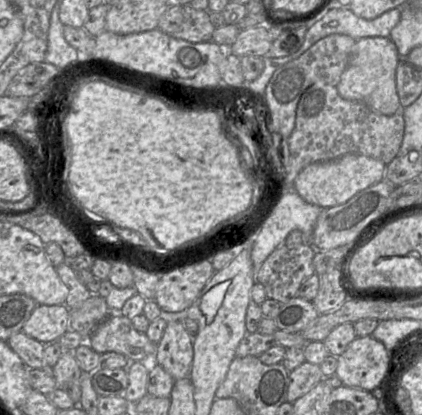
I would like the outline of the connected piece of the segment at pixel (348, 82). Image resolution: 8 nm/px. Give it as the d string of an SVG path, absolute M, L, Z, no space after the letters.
M365 37L356 40L349 57L348 66L337 86L339 95L349 101L365 104L383 115L393 115L401 107L396 89L396 68L400 56L389 37Z

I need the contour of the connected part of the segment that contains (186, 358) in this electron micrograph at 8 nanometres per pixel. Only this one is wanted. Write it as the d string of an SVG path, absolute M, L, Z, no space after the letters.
M168 317L162 338L156 345L155 359L174 380L189 377L193 346L182 321Z

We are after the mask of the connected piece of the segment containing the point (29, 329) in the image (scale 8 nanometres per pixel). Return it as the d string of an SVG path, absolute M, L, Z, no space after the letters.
M37 305L22 331L43 343L56 342L70 329L70 309L65 305Z

